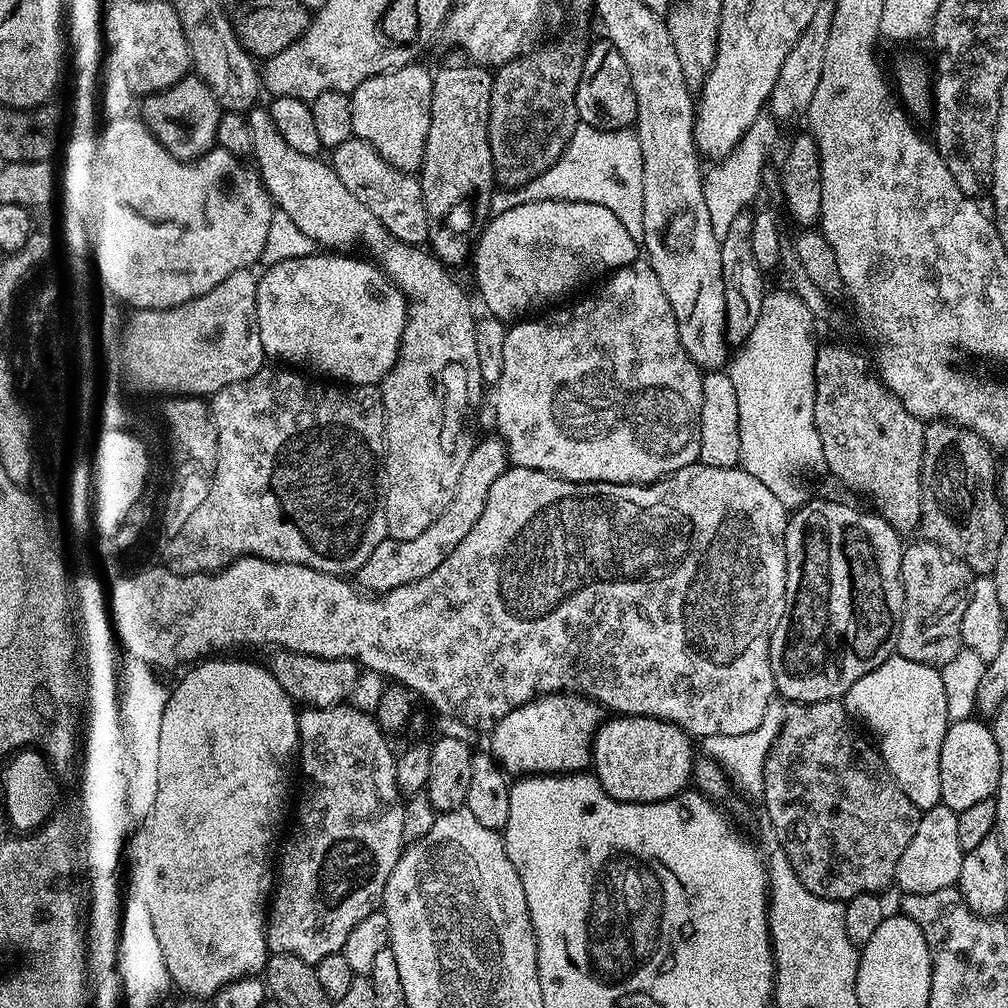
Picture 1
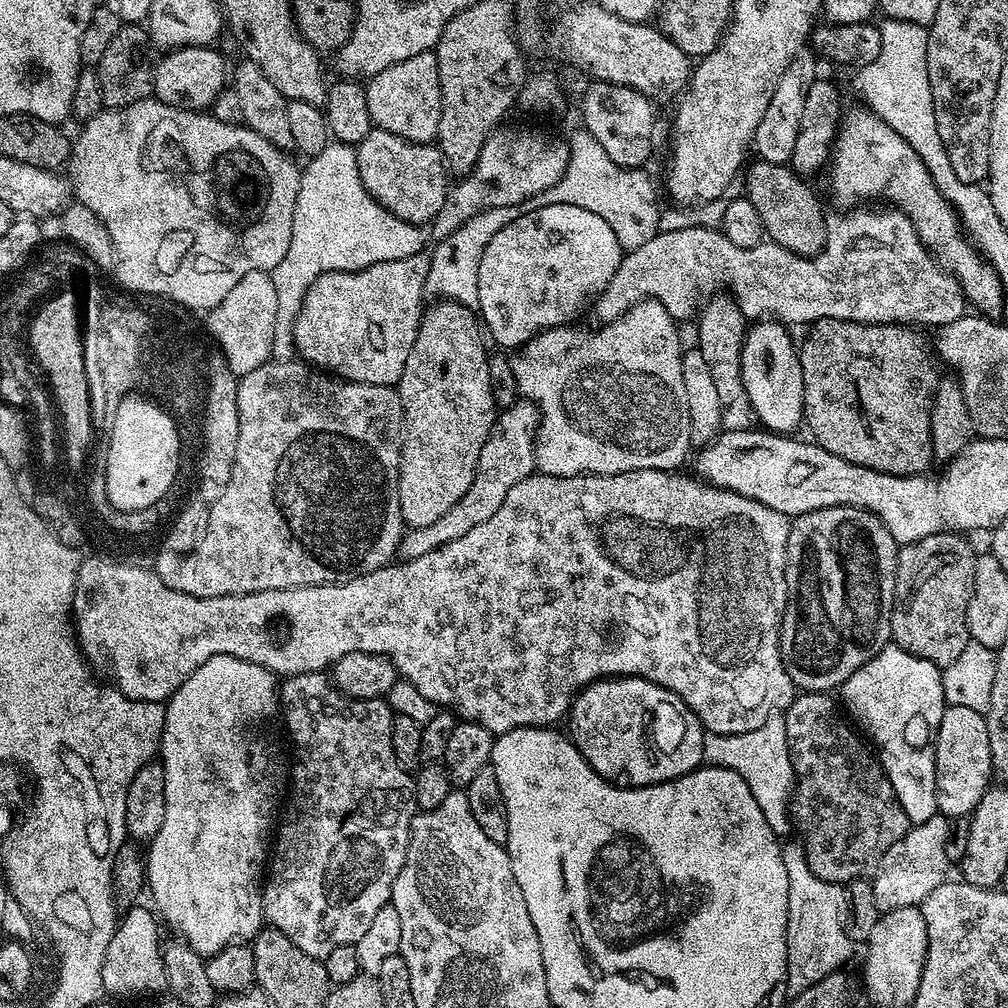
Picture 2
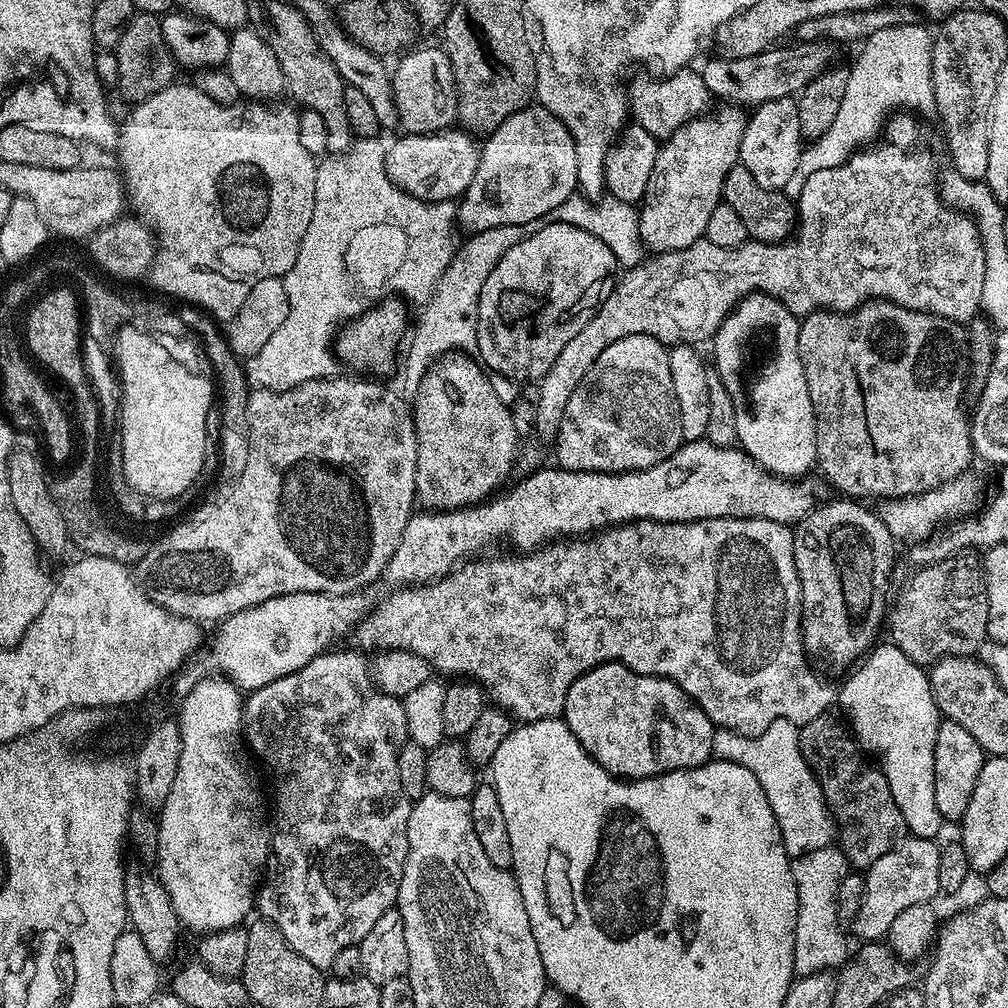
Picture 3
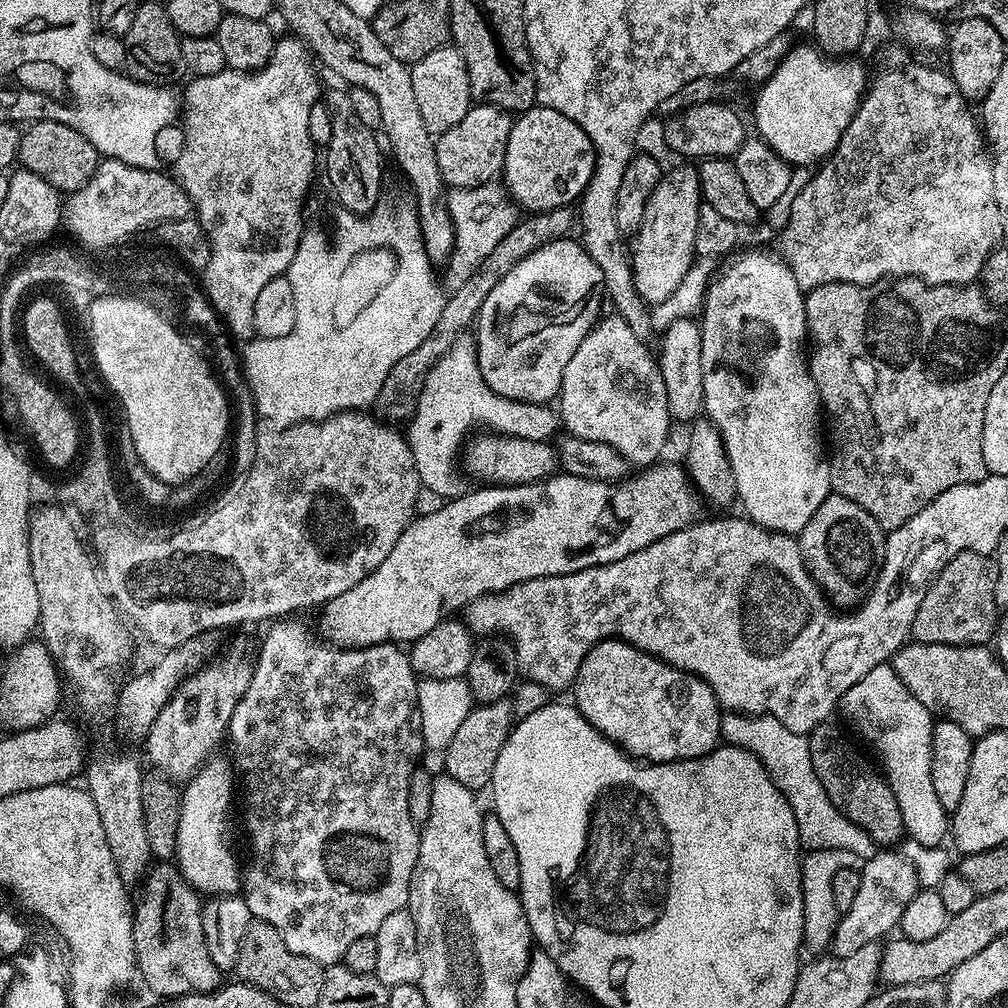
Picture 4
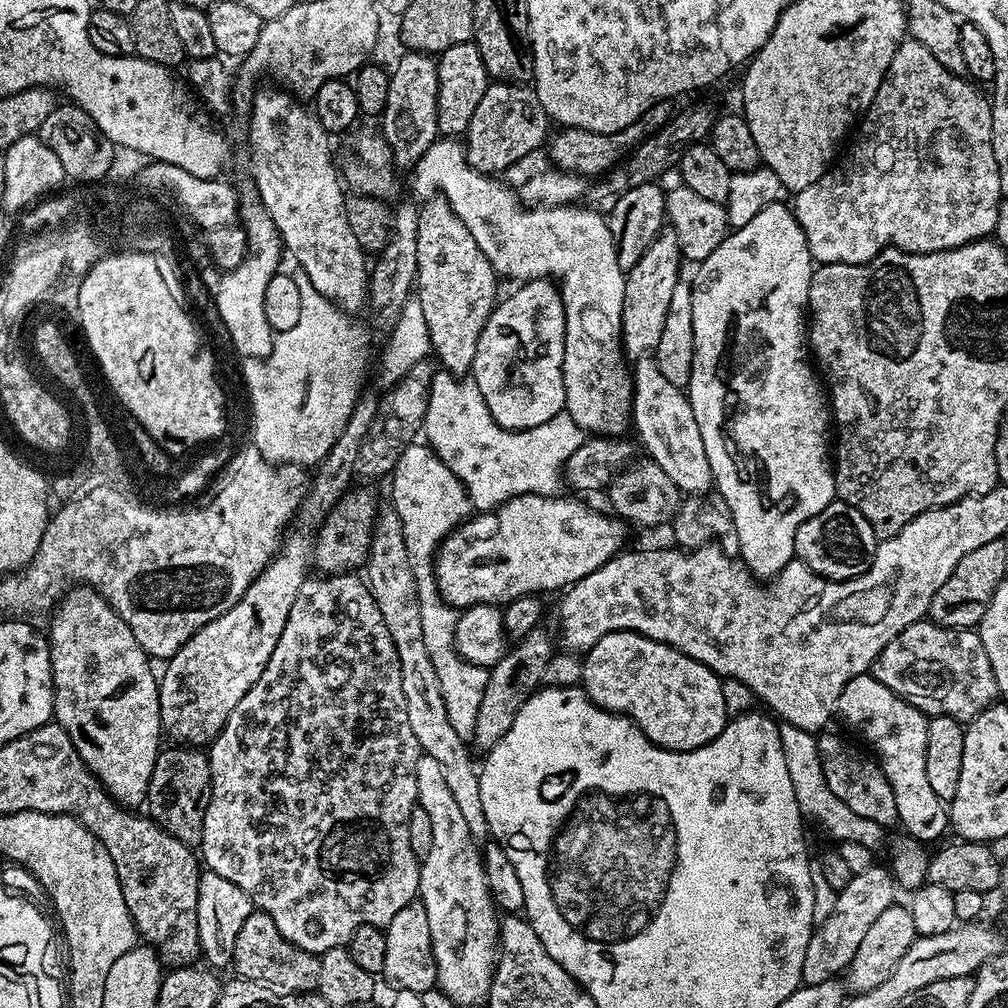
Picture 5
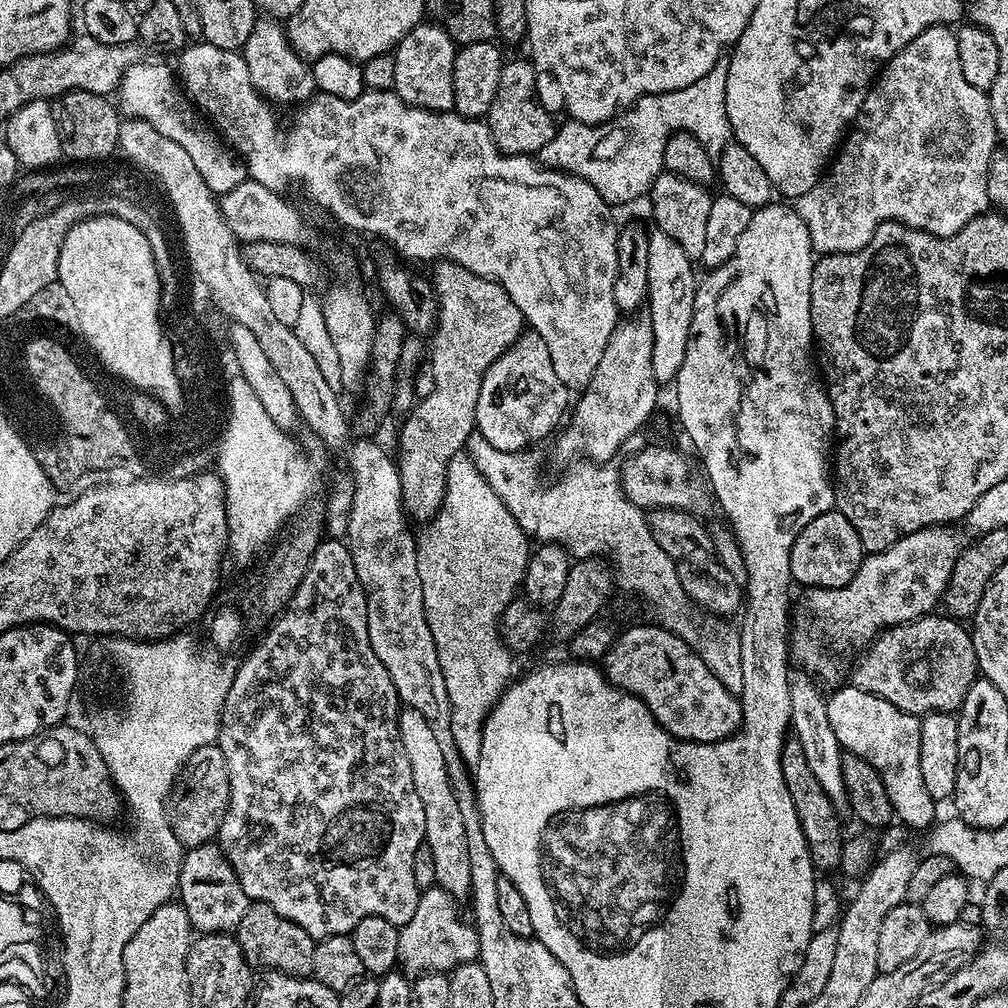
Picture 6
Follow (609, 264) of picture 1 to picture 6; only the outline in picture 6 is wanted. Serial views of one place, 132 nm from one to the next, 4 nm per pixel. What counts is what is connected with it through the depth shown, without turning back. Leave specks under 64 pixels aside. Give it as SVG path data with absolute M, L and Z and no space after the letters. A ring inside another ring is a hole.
M525 331L509 346L506 354L492 363L482 378L476 407L476 432L486 438L494 450L522 452L531 449L536 446L532 444L557 431L556 423L565 419L570 408L568 396L570 390L558 379L546 342L542 342L537 332Z

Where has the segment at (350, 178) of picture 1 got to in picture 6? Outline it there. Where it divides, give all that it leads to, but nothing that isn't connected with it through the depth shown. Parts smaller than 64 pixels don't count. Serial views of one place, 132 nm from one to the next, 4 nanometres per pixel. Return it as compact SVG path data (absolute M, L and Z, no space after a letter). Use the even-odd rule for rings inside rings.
M509 59L505 63L494 102L488 108L486 117L497 150L506 156L538 154L542 146L546 146L546 142L554 138L558 127L557 121L552 121L551 114L540 105L540 100L536 97L537 69L527 59L524 60Z

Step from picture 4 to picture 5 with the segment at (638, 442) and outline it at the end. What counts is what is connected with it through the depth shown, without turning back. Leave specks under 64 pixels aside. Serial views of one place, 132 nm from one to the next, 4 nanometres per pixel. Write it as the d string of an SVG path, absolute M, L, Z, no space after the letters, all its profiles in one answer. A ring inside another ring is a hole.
M440 138L436 143L430 146L430 150L426 150L426 154L416 163L414 169L416 175L416 184L420 188L425 188L428 194L439 193L444 199L450 202L450 206L454 210L454 214L458 214L458 218L462 222L462 226L466 226L466 230L470 230L470 234L474 234L474 242L478 242L478 250L482 250L482 254L486 254L486 258L490 262L492 269L501 277L509 276L515 282L527 282L530 280L542 280L545 278L557 278L560 297L564 303L564 317L566 318L566 334L564 335L564 361L562 362L562 374L564 375L564 389L566 390L566 398L564 406L570 414L570 418L574 418L574 422L579 428L584 429L585 433L595 434L600 438L620 438L625 435L624 431L629 431L632 423L632 373L629 365L624 365L626 361L625 353L622 351L622 337L620 335L620 327L622 326L622 306L624 305L624 295L626 294L626 282L624 281L625 273L618 266L618 250L614 238L610 234L610 226L607 219L599 212L594 212L587 206L561 206L559 208L530 208L520 203L520 199L516 193L508 187L507 184L499 179L493 178L489 173L479 172L469 166L464 158L464 146L459 139L456 138Z

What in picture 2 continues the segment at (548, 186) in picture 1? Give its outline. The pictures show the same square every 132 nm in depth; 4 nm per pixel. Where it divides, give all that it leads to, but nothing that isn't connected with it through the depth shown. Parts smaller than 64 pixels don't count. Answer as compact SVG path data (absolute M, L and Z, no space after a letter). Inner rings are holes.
M586 130L579 131L573 134L572 140L567 141L568 165L564 170L564 176L558 182L554 182L554 186L550 186L545 192L537 193L536 196L529 197L528 200L521 201L520 204L500 205L497 208L487 208L484 212L474 214L466 223L458 226L458 230L454 230L454 234L450 234L444 240L435 241L436 249L431 249L432 261L424 283L425 289L431 295L433 292L436 298L455 300L458 304L465 304L466 307L475 309L478 305L478 262L482 262L482 254L486 250L490 238L494 238L494 234L498 234L498 230L502 230L510 222L514 222L514 218L518 218L521 212L532 212L542 206L551 204L582 206L582 210L590 210L594 214L598 214L598 218L606 218L606 222L610 222L610 230L614 230L614 238L618 238L620 247L625 253L638 250L638 246L646 246L646 242L650 242L650 238L656 236L656 227L662 208L660 204L656 205L656 188L652 185L651 178L647 176L647 171L644 168L618 166L618 162L614 162L614 158L610 158L610 154L606 154L606 150L602 150L602 142L598 142L598 138L594 138L594 134L590 134Z

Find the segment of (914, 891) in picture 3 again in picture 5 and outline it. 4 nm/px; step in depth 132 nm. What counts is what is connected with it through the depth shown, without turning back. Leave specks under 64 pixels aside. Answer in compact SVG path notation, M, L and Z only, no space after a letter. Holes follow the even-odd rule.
M873 866L853 874L846 887L835 893L832 913L812 929L810 946L804 948L802 958L803 983L820 984L823 980L831 980L843 973L854 954L858 954L858 946L862 938L866 938L866 930L870 930L878 914L882 914L882 910L886 910L897 899L896 892L898 885L887 867Z

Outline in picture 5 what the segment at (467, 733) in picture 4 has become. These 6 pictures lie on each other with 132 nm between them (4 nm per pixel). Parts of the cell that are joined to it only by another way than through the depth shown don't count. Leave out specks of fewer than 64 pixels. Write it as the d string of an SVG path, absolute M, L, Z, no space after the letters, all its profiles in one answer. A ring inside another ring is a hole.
M544 626L531 628L523 638L509 647L504 657L489 671L482 706L478 706L478 726L474 737L474 744L478 747L491 750L503 738L506 730L514 726L518 710L522 710L528 697L544 684L546 666L550 666L550 660L554 655L552 640L554 644L553 633L551 636Z

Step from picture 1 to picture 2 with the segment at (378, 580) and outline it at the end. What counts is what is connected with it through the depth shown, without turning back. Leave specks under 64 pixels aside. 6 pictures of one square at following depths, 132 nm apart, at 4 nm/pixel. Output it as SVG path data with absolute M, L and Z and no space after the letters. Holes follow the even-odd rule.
M508 414L501 415L492 423L492 429L484 443L484 450L478 454L476 477L474 482L470 482L470 490L466 490L466 494L462 494L462 498L458 502L454 502L454 506L450 506L450 510L446 510L446 514L442 514L442 518L438 518L438 522L430 522L430 526L422 526L421 528L408 528L401 536L398 549L398 556L401 561L422 558L422 554L430 554L435 548L441 548L450 542L454 542L454 538L462 538L462 534L466 534L466 530L474 530L474 526L486 522L486 518L491 518L496 513L498 506L502 506L506 494L510 494L511 488L519 480L533 475L536 463L535 435L537 425L535 423L523 424L520 420L512 421L506 415Z

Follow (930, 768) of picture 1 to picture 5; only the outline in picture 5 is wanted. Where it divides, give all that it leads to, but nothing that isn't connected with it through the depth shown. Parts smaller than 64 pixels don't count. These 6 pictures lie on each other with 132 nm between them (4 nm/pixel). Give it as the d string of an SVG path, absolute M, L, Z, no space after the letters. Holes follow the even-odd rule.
M865 674L850 678L846 690L838 694L836 716L844 719L856 732L864 735L864 740L873 748L880 769L894 790L894 803L898 806L898 824L904 827L909 837L919 842L936 840L950 828L950 812L945 801L934 794L926 778L926 730L929 717L910 706L894 690L882 686L878 678Z

